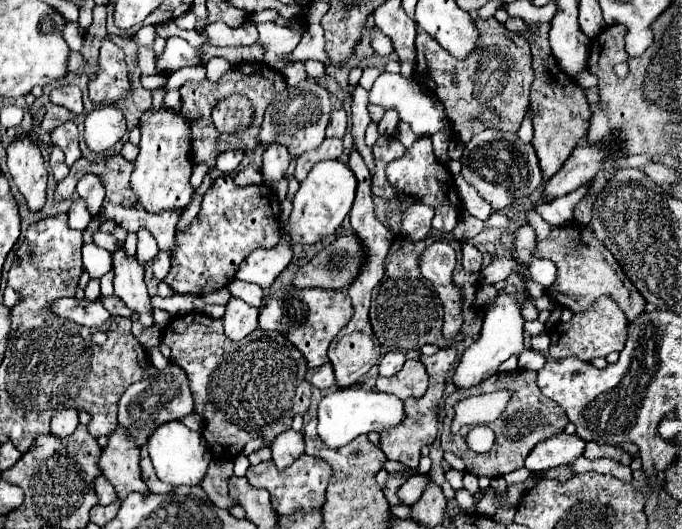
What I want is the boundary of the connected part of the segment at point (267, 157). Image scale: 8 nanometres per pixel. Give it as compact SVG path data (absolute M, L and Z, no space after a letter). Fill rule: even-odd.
M268 145L264 151L264 167L262 167L262 175L264 175L264 183L270 187L276 187L278 181L284 177L284 171L290 165L290 155L288 149L282 145Z

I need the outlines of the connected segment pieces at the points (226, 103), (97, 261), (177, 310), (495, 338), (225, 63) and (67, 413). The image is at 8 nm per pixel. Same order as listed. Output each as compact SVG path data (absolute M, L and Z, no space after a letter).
M230 95L218 101L218 105L212 109L214 125L228 125L228 133L238 133L248 129L252 115L254 115L252 101L238 95Z
M86 243L82 247L82 261L90 277L102 277L112 269L112 253L98 247L96 243Z
M172 294L167 298L162 298L158 295L155 295L151 298L151 304L154 308L166 310L170 313L173 317L185 315L190 313L194 310L193 302L195 296L186 294L186 295L178 295Z
M514 273L506 279L506 293L498 295L494 299L494 303L488 307L486 317L484 317L484 325L482 325L482 333L480 337L464 351L458 367L452 373L452 383L456 385L456 389L470 389L480 385L482 381L486 381L488 377L498 373L498 367L514 353L520 353L524 349L522 343L522 333L524 333L524 319L520 315L520 303L524 299L528 299L524 295L526 285L522 281L520 273Z
M213 57L209 60L205 68L206 78L212 82L217 82L231 68L231 63L225 58Z
M62 409L52 419L52 435L68 437L78 427L78 411L76 409Z

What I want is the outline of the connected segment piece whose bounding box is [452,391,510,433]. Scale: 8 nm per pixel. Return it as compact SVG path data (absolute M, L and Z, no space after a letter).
M496 391L488 395L478 395L478 397L468 397L456 403L454 411L454 421L452 429L454 433L460 431L464 425L486 425L494 421L508 405L510 393L508 391Z

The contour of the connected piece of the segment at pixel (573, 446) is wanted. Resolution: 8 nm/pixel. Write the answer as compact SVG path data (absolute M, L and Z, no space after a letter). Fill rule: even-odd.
M554 435L542 443L538 443L526 459L528 471L546 471L560 465L574 463L584 453L584 441L578 435Z

